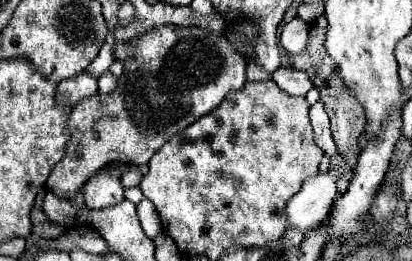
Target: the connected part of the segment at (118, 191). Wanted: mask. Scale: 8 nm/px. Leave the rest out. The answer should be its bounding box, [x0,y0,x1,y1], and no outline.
[85,175,123,209]

